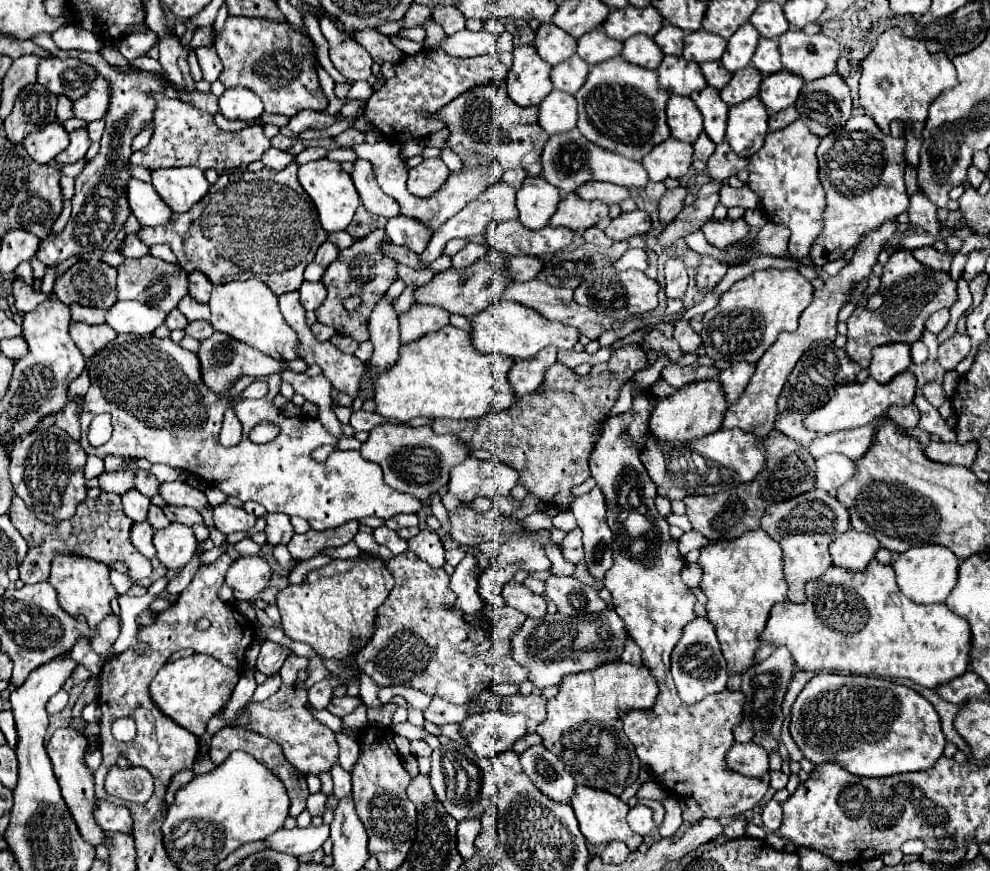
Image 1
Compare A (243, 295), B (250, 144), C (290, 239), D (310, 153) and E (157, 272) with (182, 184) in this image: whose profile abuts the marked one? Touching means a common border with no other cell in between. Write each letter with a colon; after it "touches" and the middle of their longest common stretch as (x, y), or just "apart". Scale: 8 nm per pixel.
A: apart
B: touches (179, 167)
C: touches (193, 204)
D: apart
E: apart

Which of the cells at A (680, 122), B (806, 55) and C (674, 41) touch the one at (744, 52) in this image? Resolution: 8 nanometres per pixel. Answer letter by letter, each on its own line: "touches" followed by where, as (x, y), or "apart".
A: apart
B: apart
C: apart

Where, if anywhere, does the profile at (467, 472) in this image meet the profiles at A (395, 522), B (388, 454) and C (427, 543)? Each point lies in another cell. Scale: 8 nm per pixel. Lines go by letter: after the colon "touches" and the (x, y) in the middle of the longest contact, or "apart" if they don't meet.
A: apart
B: touches (455, 466)
C: apart

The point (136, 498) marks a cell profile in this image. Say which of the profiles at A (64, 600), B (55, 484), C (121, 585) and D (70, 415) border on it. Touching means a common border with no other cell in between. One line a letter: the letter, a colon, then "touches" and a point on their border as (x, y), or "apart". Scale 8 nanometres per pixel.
A: apart
B: apart
C: apart
D: apart

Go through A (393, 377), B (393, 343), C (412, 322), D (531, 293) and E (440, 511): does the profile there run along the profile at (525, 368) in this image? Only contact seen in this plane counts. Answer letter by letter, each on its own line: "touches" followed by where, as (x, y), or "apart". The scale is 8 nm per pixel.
A: touches (508, 381)
B: apart
C: apart
D: apart
E: apart

